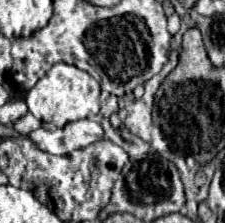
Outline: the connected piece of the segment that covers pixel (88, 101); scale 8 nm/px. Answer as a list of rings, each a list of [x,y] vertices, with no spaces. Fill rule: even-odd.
[[[57,63],[47,71],[45,77],[37,81],[31,91],[27,91],[25,103],[37,119],[63,127],[71,121],[91,119],[99,113],[99,83],[87,71],[81,71],[75,65]]]

